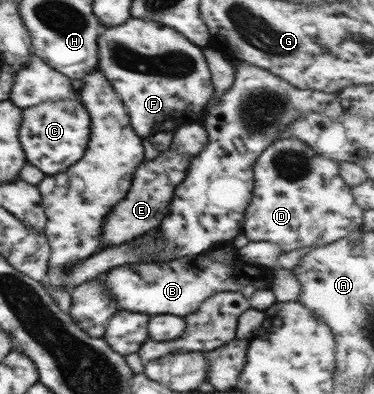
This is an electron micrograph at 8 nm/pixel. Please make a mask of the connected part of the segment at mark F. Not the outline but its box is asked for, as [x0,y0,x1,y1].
[97,17,215,138]

